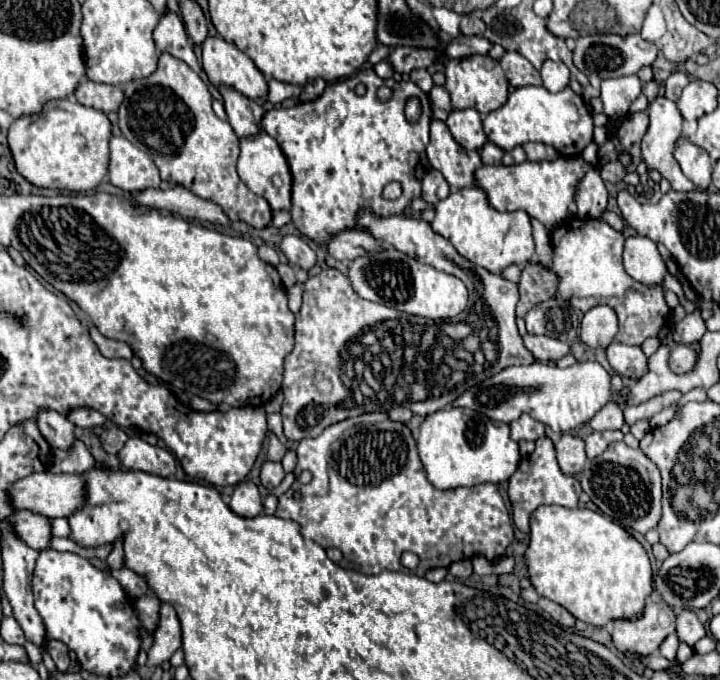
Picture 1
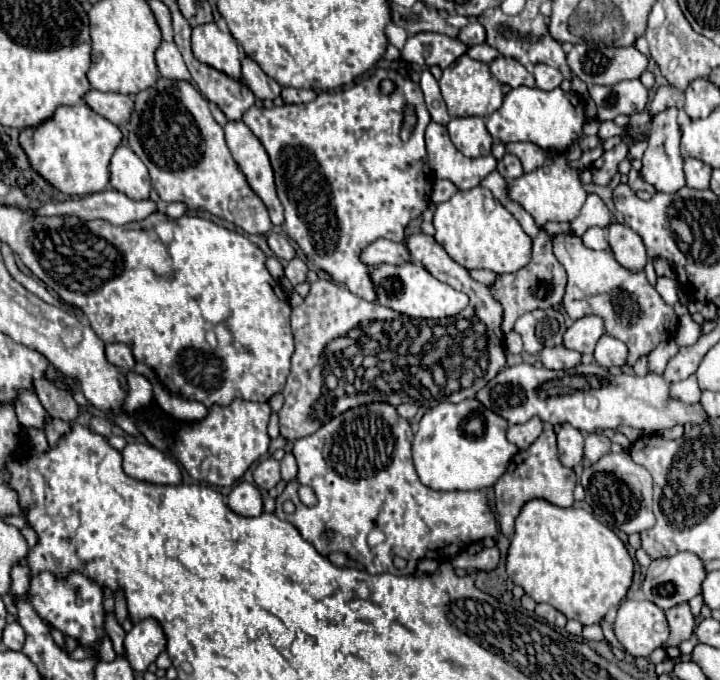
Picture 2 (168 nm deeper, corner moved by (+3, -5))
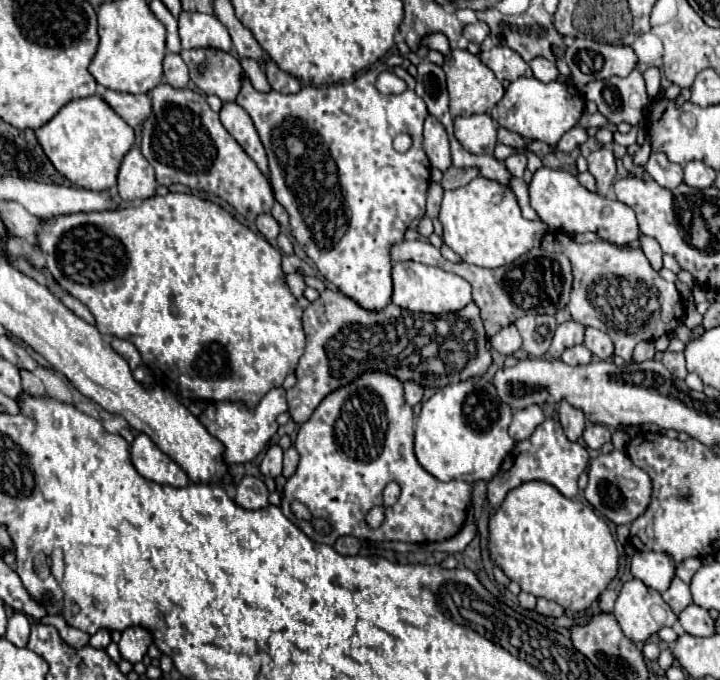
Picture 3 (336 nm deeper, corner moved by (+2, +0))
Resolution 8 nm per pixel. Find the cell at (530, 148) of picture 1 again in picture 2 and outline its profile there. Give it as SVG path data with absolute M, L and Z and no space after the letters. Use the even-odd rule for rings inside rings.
M510 142L506 144L506 150L520 158L525 173L532 172L534 168L540 168L546 162L546 152L530 142Z

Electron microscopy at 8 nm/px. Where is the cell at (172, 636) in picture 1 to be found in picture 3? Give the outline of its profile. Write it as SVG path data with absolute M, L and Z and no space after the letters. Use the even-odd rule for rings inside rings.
M129 627L123 631L119 641L121 657L127 659L129 663L139 663L145 657L151 643L153 643L151 631L147 631L145 627Z

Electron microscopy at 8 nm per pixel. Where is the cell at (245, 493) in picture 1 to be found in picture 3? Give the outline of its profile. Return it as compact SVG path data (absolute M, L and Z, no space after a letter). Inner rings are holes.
M243 477L237 485L237 495L235 503L241 505L243 509L263 509L267 507L267 487L261 479L257 477Z

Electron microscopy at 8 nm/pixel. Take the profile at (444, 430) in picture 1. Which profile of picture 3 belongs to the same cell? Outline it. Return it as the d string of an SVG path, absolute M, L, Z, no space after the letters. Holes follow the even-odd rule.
M485 377L443 387L423 403L421 415L417 417L417 461L439 481L489 481L515 447L515 441L507 433L511 417L511 407L497 397L493 383Z

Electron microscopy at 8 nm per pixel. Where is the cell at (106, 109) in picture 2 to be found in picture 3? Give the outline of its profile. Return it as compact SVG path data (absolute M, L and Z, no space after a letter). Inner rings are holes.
M107 89L101 97L131 127L141 125L143 119L151 113L151 97L149 95L133 95L133 93L119 93L119 91Z

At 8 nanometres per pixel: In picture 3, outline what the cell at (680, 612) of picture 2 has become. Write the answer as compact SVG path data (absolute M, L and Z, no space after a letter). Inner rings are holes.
M675 577L673 583L671 583L671 587L663 593L663 601L673 609L675 615L679 615L687 605L693 603L689 585L685 585L679 577Z

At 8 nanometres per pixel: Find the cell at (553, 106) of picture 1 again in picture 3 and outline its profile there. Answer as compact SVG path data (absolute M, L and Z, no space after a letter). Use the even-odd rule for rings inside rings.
M519 77L517 81L513 81L509 85L509 89L505 91L505 97L497 103L497 107L491 109L491 117L505 127L507 131L519 133L525 139L531 141L545 141L549 145L557 145L557 141L579 123L581 115L583 115L583 95L571 87L569 83L559 83L559 81L551 81L551 83L541 83L535 77L527 79L527 77Z

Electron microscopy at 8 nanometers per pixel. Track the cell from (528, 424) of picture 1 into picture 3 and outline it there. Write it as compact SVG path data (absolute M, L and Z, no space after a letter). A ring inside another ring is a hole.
M527 407L527 409L523 409L523 411L517 411L515 415L513 415L513 421L511 421L511 425L509 425L509 435L515 439L515 441L523 441L523 439L527 439L533 431L535 431L535 427L539 425L539 423L543 423L543 419L545 419L545 415L543 415L543 409L541 407Z

